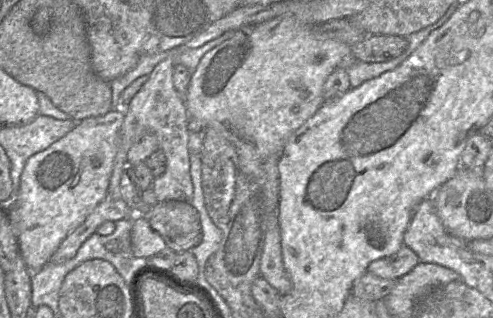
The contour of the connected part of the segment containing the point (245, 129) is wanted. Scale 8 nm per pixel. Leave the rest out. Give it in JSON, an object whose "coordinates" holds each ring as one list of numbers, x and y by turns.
{"coordinates":[[279,16,258,24,252,24,236,30,231,38,224,41,220,45,208,51,200,60,197,68,192,73,190,83,188,85,187,94,185,96,185,104,190,117,200,120,204,126,215,129,220,135,228,140,236,149,238,155,239,170,260,187,262,192,262,209,264,214,264,240,260,257,260,276,264,278,272,287,274,287,280,295,287,294,291,287,291,280,284,268,282,253,280,228,278,222,278,204,279,204,279,170,278,161,283,153,285,144,289,136,302,126,310,117,312,117,324,103,323,87,328,76,343,63,354,59,351,46,334,39,325,39,320,37,314,30,315,25,309,25,300,22,292,16]]}

